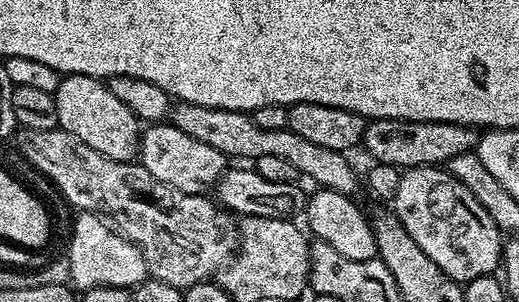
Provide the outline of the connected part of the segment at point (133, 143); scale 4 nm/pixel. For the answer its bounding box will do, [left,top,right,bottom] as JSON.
[55,74,142,163]

